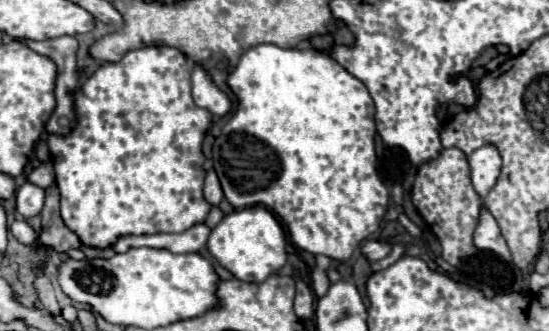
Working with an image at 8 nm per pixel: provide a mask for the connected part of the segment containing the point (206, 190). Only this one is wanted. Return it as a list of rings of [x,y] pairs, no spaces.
[[[209,170],[209,172],[207,172],[205,186],[203,186],[203,194],[205,194],[205,200],[207,200],[211,206],[219,206],[219,202],[221,202],[221,198],[223,198],[223,192],[221,192],[221,186],[219,186],[219,180],[217,180],[215,170]]]

